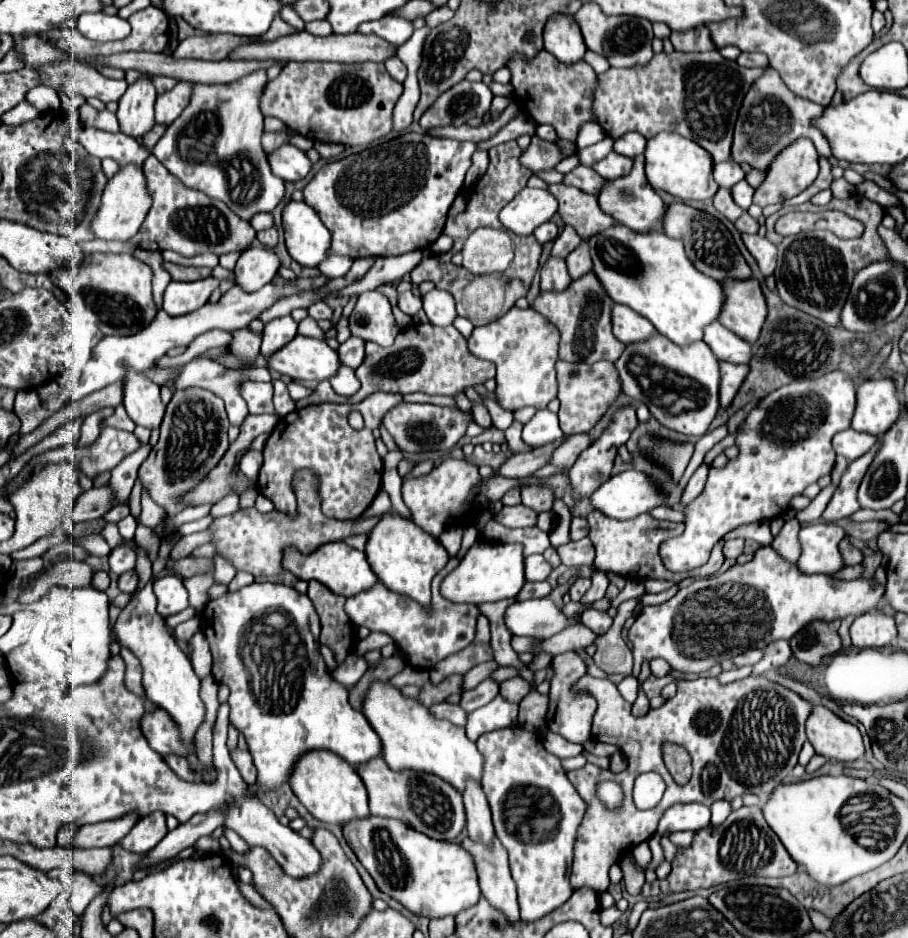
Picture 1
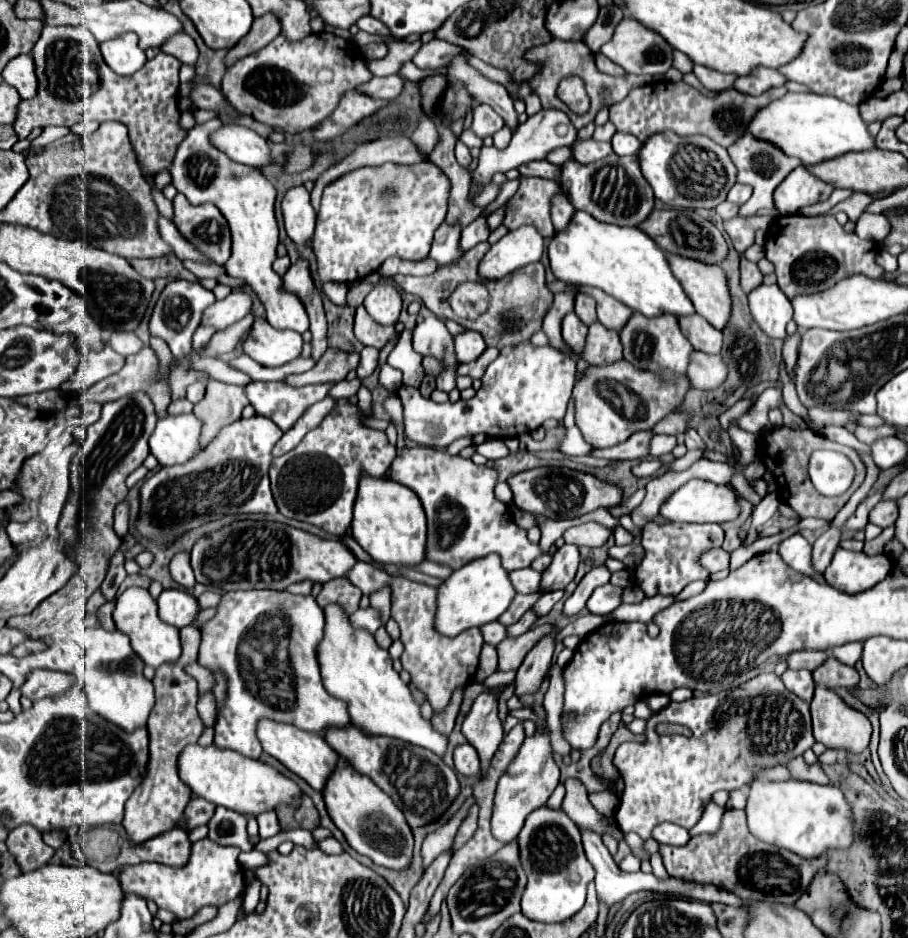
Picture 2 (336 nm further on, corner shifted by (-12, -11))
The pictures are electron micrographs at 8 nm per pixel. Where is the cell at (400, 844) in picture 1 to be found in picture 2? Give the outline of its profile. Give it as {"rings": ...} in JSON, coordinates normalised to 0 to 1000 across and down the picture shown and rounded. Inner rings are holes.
{"rings":[[[373,806],[371,817],[362,825],[354,846],[362,870],[367,872],[369,881],[380,889],[389,906],[393,906],[400,913],[406,913],[413,921],[431,928],[442,928],[450,923],[455,910],[455,889],[446,876],[444,866],[426,846],[422,846],[413,836],[409,836],[404,827],[391,823],[391,819],[387,819],[387,814],[378,806]],[[402,872],[409,874],[404,874],[400,883]]]}

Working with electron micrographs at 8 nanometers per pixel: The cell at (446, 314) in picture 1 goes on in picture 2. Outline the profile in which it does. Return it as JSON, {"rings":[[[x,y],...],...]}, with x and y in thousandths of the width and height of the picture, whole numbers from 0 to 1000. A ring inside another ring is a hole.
{"rings":[[[514,352],[514,354],[506,356],[506,358],[501,358],[501,375],[503,375],[503,380],[506,380],[508,386],[521,386],[521,384],[525,384],[532,377],[534,371],[536,371],[534,362],[530,360],[528,354]]]}

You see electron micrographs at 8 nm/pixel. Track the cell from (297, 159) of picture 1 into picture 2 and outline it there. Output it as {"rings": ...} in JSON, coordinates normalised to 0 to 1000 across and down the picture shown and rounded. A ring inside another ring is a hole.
{"rings":[[[261,130],[243,132],[241,139],[232,141],[232,154],[261,175],[287,179],[298,173],[292,147]]]}

